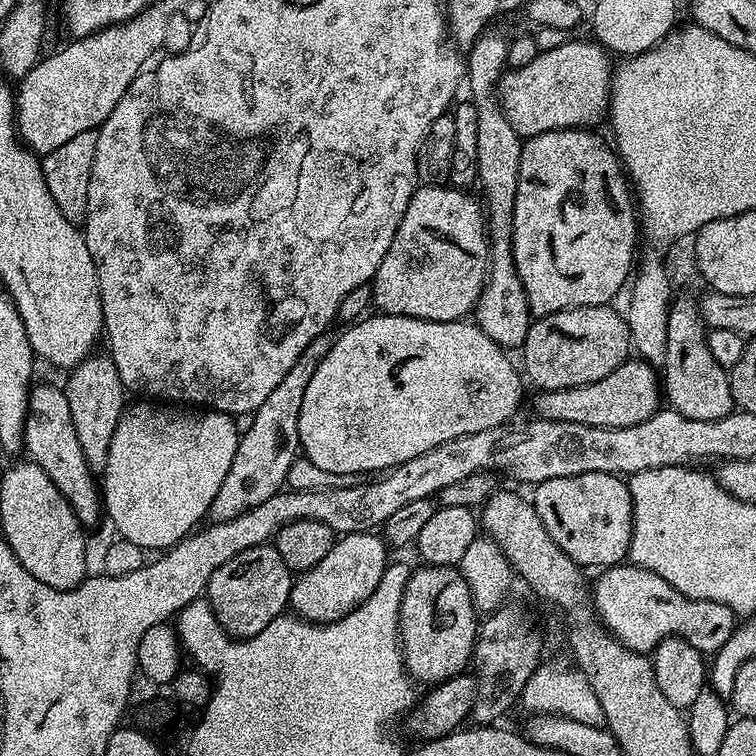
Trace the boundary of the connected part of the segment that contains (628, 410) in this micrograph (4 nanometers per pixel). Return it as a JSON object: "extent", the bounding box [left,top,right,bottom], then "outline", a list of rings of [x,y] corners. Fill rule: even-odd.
{"extent":[578,358,662,428],"outline":[[[629,358],[618,366],[618,370],[610,370],[606,378],[598,378],[598,382],[590,382],[586,386],[578,386],[580,390],[580,420],[584,426],[599,428],[625,428],[638,426],[638,422],[646,422],[661,407],[662,380],[651,363],[639,358]]]}

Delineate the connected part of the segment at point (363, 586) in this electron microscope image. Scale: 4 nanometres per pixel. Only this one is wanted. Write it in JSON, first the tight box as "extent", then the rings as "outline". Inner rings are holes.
{"extent":[291,531,390,624],"outline":[[[375,531],[341,535],[318,566],[306,569],[293,579],[291,611],[313,624],[333,624],[335,620],[346,618],[346,614],[362,606],[362,602],[374,594],[378,582],[382,582],[382,574],[390,563],[388,552],[389,545]]]}

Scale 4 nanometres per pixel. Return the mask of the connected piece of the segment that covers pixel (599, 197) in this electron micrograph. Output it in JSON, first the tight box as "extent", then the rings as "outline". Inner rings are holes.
{"extent":[512,128,638,317],"outline":[[[563,128],[523,141],[512,215],[512,257],[533,317],[549,316],[567,308],[611,305],[620,287],[629,283],[633,271],[636,226],[638,230],[638,212],[619,155],[596,130]]]}

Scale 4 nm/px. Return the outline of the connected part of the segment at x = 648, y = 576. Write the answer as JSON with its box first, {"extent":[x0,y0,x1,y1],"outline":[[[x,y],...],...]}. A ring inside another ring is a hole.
{"extent":[590,563,738,654],"outline":[[[634,563],[614,564],[610,568],[603,569],[597,576],[600,577],[597,578],[596,584],[594,580],[590,588],[596,614],[612,635],[635,652],[650,654],[666,638],[680,636],[701,654],[714,654],[722,646],[726,646],[730,634],[734,634],[734,630],[738,627],[738,617],[735,612],[730,610],[730,606],[722,606],[722,602],[706,602],[705,600],[686,598],[678,590],[674,590],[674,586],[670,586],[670,582],[666,582],[666,578],[658,578],[658,574],[645,568],[639,568]]]}

